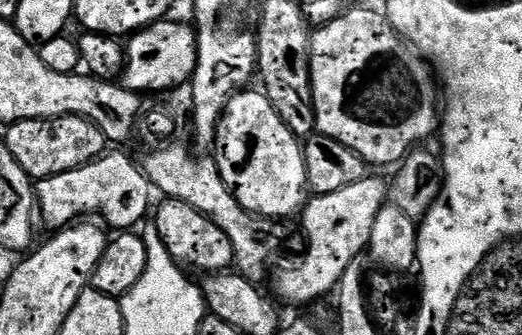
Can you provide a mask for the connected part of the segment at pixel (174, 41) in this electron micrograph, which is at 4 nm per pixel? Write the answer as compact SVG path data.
M172 18L158 20L126 41L121 84L131 92L167 92L188 83L197 66L199 38L190 23L178 24Z

